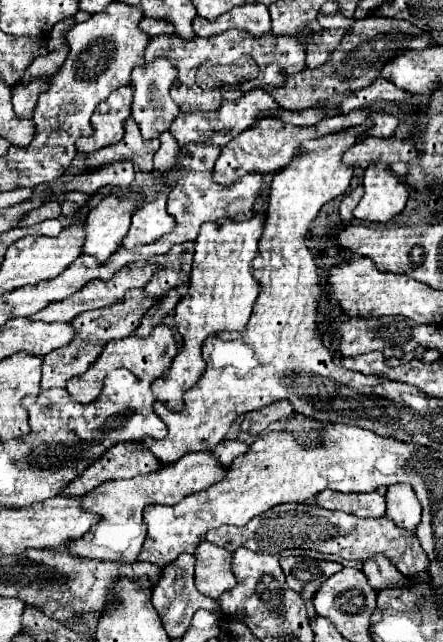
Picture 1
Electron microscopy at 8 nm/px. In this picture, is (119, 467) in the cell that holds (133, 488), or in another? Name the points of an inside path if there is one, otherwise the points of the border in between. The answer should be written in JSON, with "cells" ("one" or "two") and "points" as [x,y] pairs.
{"cells":"two","points":[[80,498],[91,492],[91,490],[98,488],[107,480],[129,479],[135,478],[135,476],[150,474],[161,468],[162,465]]}

